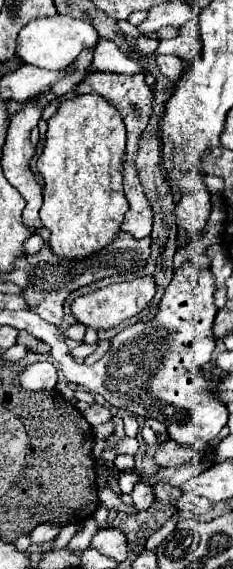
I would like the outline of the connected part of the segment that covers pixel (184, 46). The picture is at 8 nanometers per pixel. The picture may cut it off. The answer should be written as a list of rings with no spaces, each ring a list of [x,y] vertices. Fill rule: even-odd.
[[[194,16],[186,26],[178,28],[178,36],[170,40],[160,40],[156,54],[174,54],[182,60],[192,60],[200,56],[200,18]]]

